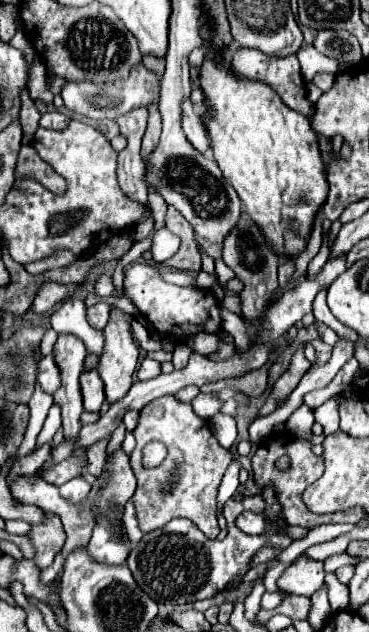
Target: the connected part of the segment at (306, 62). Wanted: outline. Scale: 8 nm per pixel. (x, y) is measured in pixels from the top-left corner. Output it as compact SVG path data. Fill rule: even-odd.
M302 48L302 50L298 50L296 56L300 60L302 76L304 76L306 82L310 82L314 78L314 74L318 74L318 72L338 74L340 66L344 64L340 60L334 60L334 58L328 58L324 54L320 54L316 48Z

